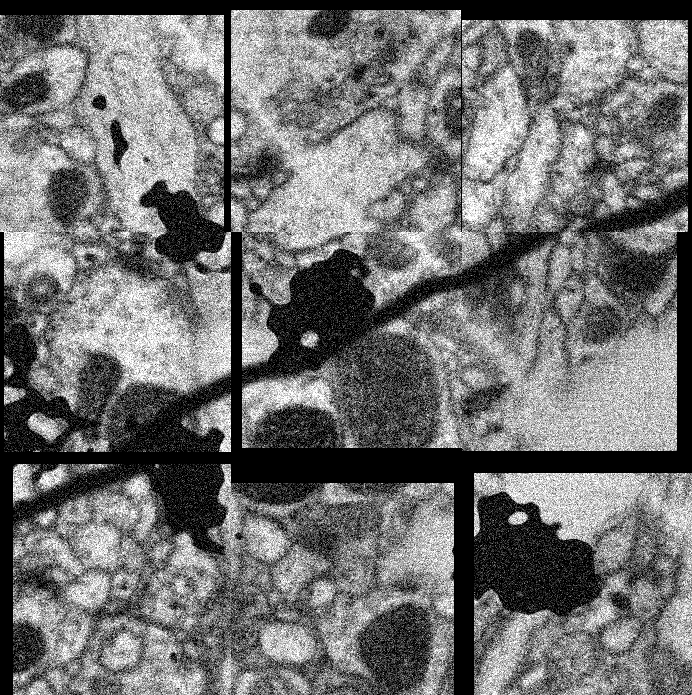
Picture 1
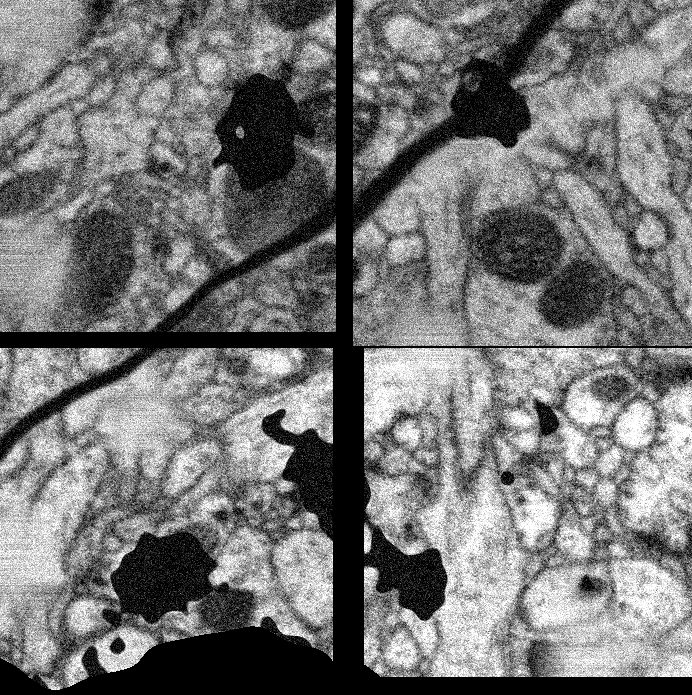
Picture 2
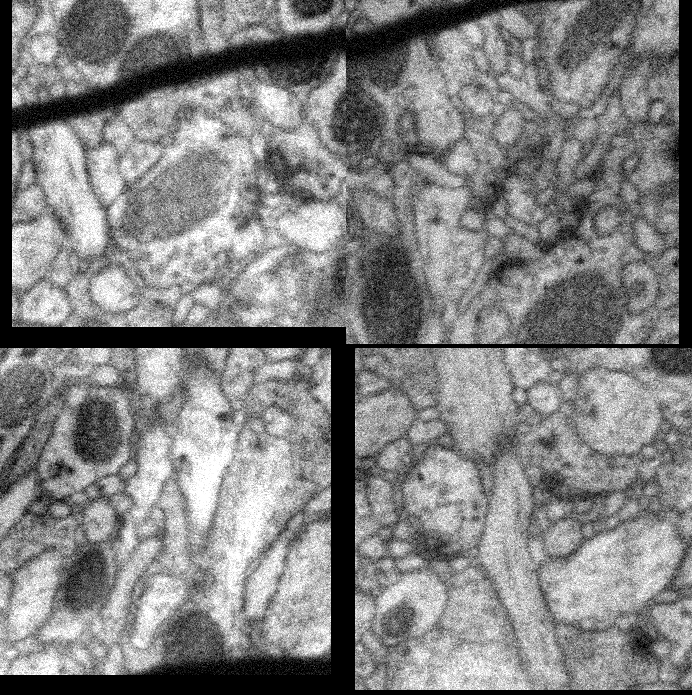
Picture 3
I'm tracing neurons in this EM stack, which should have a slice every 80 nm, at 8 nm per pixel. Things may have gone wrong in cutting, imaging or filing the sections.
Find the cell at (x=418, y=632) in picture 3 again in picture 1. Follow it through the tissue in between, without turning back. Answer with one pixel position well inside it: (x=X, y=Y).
(x=47, y=280)

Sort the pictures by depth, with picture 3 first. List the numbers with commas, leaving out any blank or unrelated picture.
3, 2, 1

